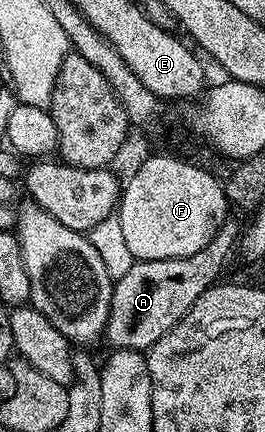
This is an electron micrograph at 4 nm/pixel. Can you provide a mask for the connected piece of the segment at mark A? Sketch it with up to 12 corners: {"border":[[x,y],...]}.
{"border":[[229,219],[189,257],[135,260],[115,278],[106,341],[152,348],[217,284]]}

